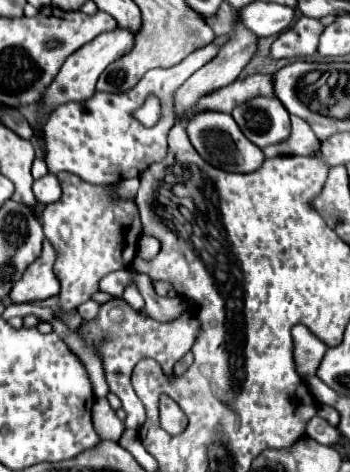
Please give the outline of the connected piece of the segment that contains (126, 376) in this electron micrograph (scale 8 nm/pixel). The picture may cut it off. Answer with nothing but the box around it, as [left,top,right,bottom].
[85,299,199,429]

